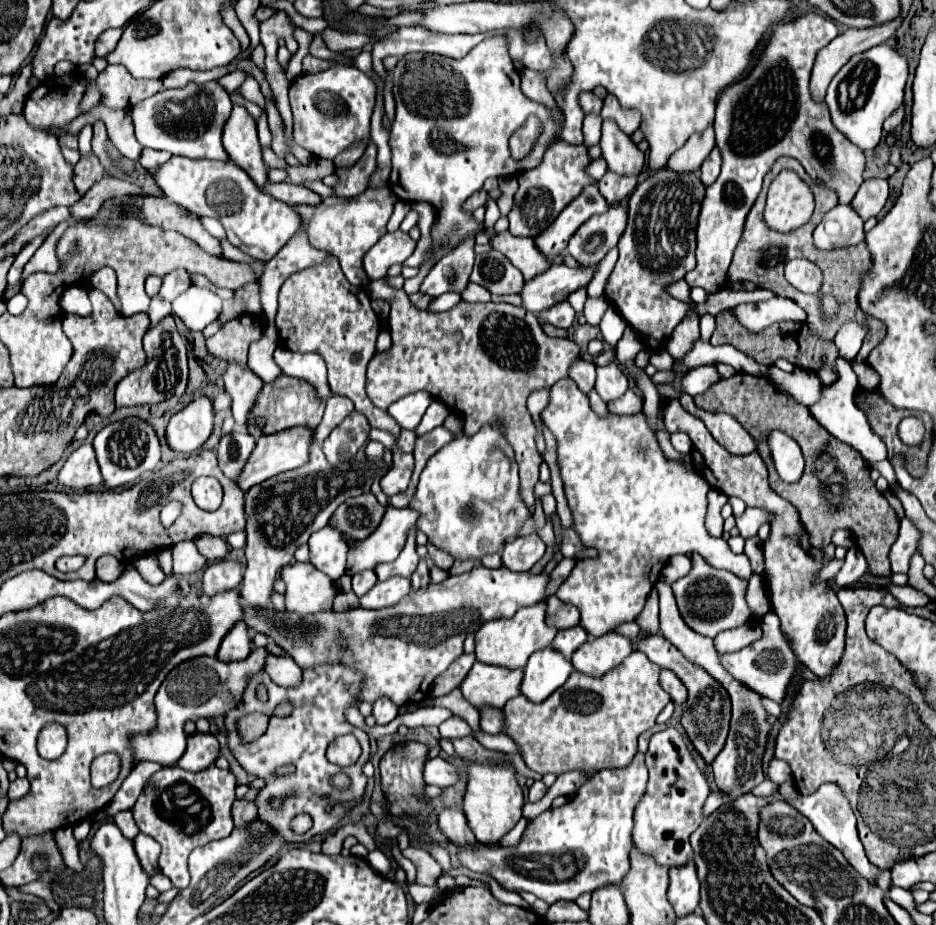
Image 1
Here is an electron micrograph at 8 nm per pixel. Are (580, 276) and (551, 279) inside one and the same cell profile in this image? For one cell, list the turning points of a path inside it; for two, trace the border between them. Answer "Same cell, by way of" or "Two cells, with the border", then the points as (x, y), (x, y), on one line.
Same cell, by way of (565, 279)

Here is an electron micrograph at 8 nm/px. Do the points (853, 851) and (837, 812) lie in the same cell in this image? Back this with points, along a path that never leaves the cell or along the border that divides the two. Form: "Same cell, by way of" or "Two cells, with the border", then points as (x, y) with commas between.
Same cell, by way of (845, 831)

